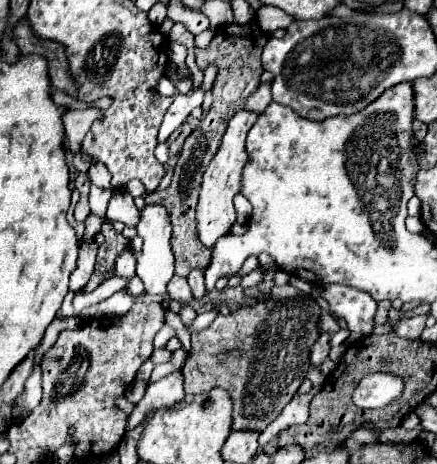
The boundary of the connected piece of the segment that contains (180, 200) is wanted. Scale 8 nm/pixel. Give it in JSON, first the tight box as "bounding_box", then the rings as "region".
{"bounding_box":[145,22,269,276],"region":[[[247,22],[243,26],[227,24],[227,26],[221,26],[219,30],[215,30],[215,36],[213,36],[209,48],[195,50],[197,66],[201,70],[205,70],[207,64],[219,66],[219,74],[213,84],[213,104],[211,104],[207,116],[199,122],[199,126],[185,140],[183,150],[177,158],[177,166],[175,166],[175,174],[171,178],[171,184],[161,192],[153,192],[153,194],[145,196],[147,204],[161,204],[167,208],[167,212],[171,216],[171,224],[173,224],[171,250],[175,256],[175,274],[177,276],[187,276],[193,268],[207,268],[211,262],[211,250],[199,242],[197,228],[195,228],[195,224],[197,224],[195,206],[199,202],[197,200],[197,186],[201,186],[203,172],[209,166],[211,158],[219,150],[227,122],[233,118],[233,114],[237,114],[245,106],[247,98],[261,84],[261,74],[263,74],[261,50],[263,50],[267,38],[269,36],[261,30],[259,22]]]}

